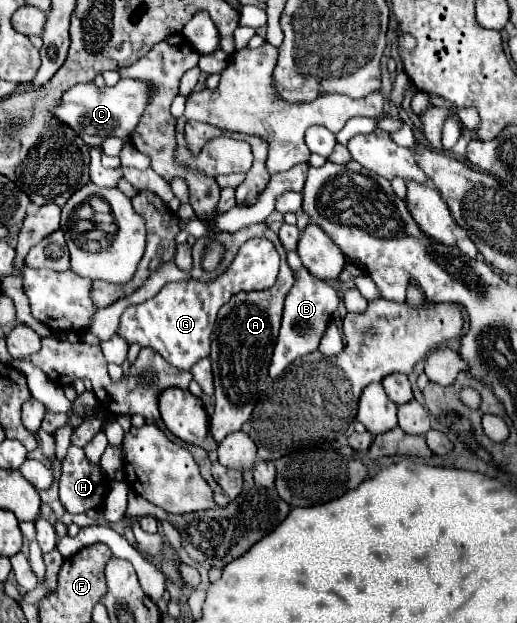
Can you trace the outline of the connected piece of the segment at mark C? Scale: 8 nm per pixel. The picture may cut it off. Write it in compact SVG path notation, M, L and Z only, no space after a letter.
M126 78L126 80L120 80L112 88L108 88L108 86L98 88L92 82L76 84L64 92L58 106L52 108L52 114L62 124L66 124L74 132L78 132L80 138L88 146L100 146L102 140L106 140L108 136L120 136L124 140L130 138L130 134L134 132L134 128L138 124L140 114L146 108L148 96L150 96L150 84L140 82L140 80Z

